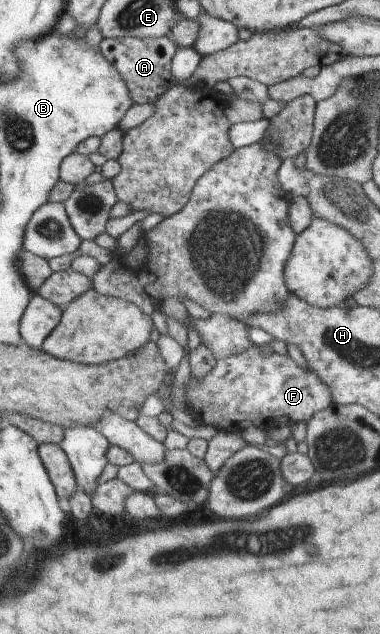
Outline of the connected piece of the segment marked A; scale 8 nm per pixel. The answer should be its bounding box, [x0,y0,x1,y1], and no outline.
[99,36,179,103]

